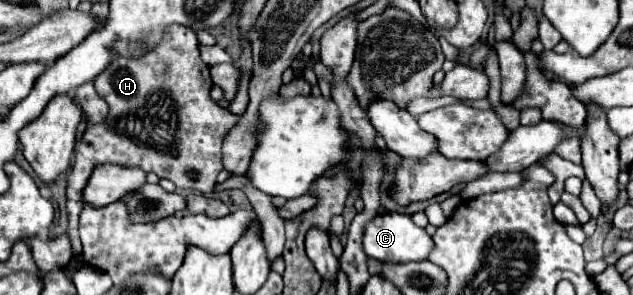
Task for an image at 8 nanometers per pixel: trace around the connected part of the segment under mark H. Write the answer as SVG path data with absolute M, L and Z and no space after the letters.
M171 26L171 30L167 30L167 34L163 34L163 42L159 42L159 46L155 46L155 50L151 50L151 54L143 54L143 58L115 58L115 62L111 62L111 66L107 66L107 70L103 70L103 74L99 74L99 78L95 78L95 90L97 94L109 104L109 114L105 118L105 122L101 124L95 124L95 126L87 126L83 138L81 138L81 144L75 148L75 162L73 162L73 174L69 176L69 184L67 184L67 212L69 212L69 228L67 228L67 234L71 238L71 246L73 246L73 258L81 256L83 248L81 248L81 242L79 242L79 232L77 232L77 222L79 222L79 214L81 214L81 208L83 208L83 186L87 184L87 178L91 176L93 168L99 166L99 164L123 164L123 166L139 166L143 168L145 172L155 172L159 178L167 178L171 180L177 188L183 188L183 190L199 190L203 194L211 192L215 182L217 182L217 174L223 170L223 164L221 164L221 144L223 144L223 138L227 136L227 132L231 130L231 126L237 122L237 116L231 114L229 110L217 106L217 102L211 100L209 96L209 90L211 90L211 76L209 76L209 66L201 60L199 56L199 50L197 50L199 42L197 42L197 36L193 30L187 30L187 26Z

